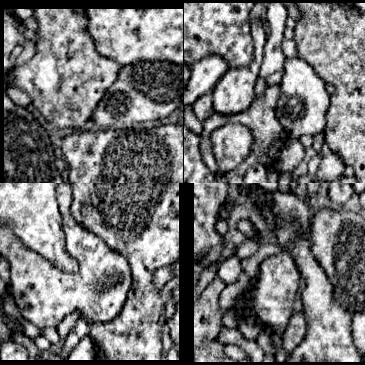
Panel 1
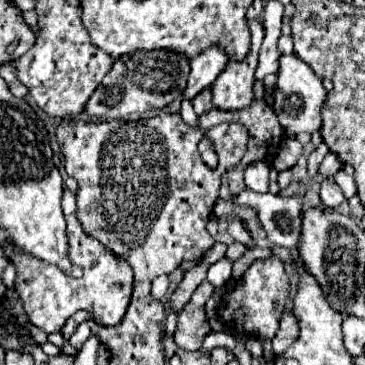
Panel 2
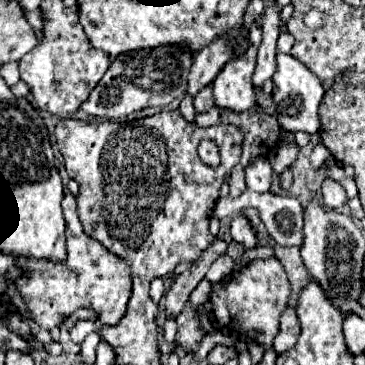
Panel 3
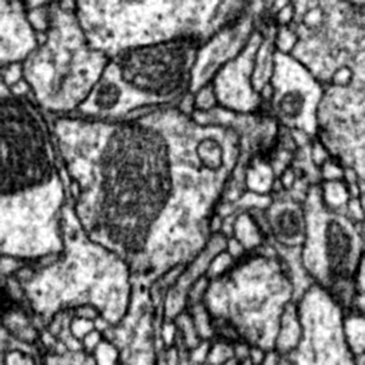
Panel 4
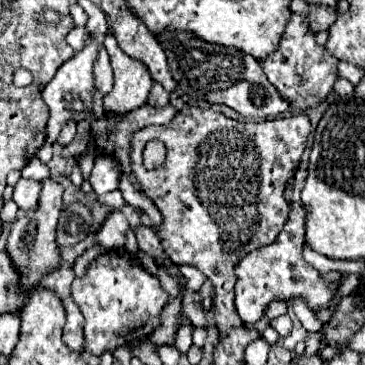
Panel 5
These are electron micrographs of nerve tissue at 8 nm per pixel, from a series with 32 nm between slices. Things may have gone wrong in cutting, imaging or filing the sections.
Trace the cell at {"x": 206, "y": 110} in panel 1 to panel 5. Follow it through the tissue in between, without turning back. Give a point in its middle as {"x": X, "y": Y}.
{"x": 158, "y": 97}

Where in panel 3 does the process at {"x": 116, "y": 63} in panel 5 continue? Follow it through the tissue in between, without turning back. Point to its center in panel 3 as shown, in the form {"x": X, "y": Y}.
{"x": 233, "y": 89}

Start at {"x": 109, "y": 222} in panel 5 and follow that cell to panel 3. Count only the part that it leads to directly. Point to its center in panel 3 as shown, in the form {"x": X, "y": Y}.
{"x": 241, "y": 229}

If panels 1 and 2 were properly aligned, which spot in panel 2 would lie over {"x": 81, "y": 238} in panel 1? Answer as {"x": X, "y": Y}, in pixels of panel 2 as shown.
{"x": 85, "y": 244}

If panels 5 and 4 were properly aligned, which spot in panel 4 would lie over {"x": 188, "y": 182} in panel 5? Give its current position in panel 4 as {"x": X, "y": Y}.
{"x": 176, "y": 182}

